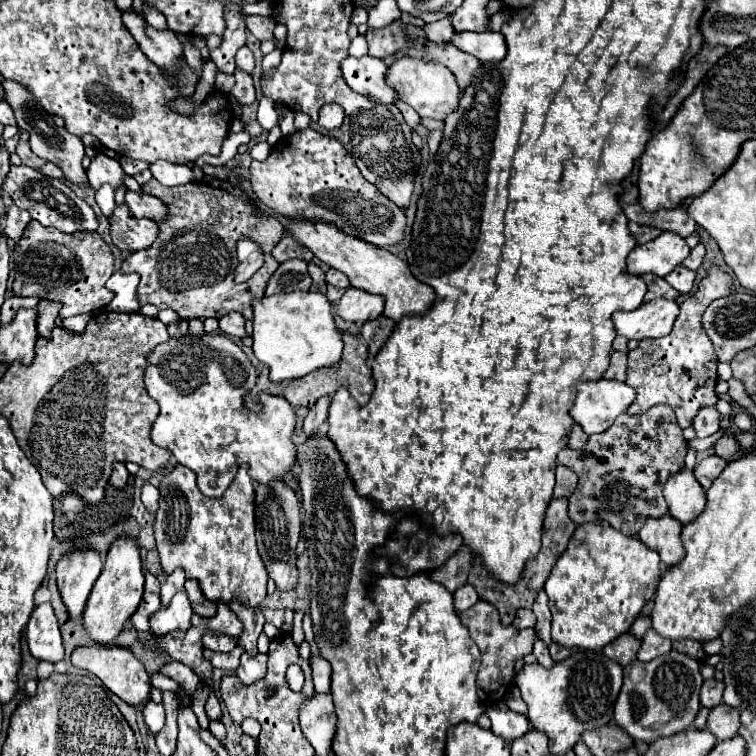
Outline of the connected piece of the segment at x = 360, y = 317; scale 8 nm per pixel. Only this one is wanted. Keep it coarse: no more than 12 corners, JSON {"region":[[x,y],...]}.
{"region":[[348,287],[336,313],[352,323],[376,319],[384,297]]}

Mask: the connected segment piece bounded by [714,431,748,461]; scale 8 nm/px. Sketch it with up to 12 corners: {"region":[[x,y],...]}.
{"region":[[726,435],[714,443],[716,455],[726,461],[742,457],[748,449],[738,449],[734,437]]}

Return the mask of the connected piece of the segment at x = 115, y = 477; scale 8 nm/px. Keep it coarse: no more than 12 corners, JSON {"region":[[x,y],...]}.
{"region":[[114,463],[110,483],[122,489],[128,481],[124,463]]}

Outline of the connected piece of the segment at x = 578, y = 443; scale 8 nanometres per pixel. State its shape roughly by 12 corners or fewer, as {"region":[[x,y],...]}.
{"region":[[574,425],[570,431],[568,447],[582,449],[588,435],[582,427]]}

